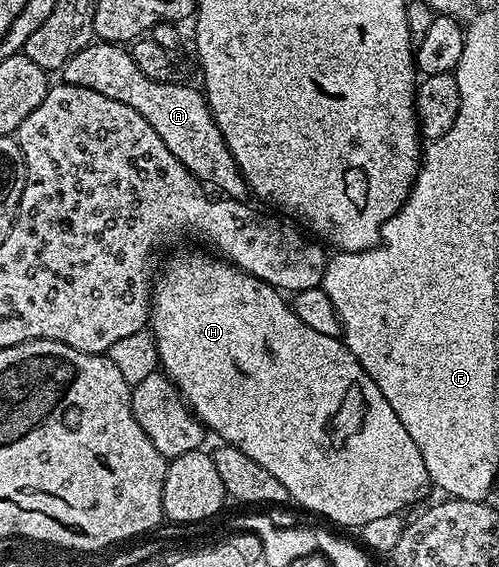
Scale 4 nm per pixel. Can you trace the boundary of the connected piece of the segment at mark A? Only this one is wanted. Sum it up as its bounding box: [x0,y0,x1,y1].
[60,41,247,199]

